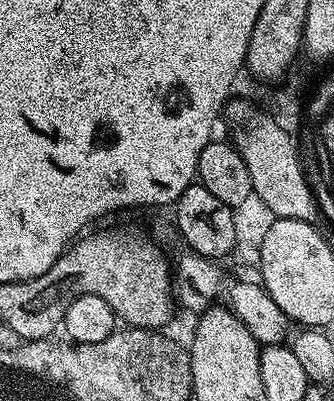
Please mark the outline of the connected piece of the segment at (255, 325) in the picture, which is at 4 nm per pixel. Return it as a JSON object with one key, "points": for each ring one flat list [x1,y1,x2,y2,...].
{"points":[[186,251,183,254,183,257,176,261,176,268,172,273,176,286,176,301,183,310,205,311,219,305,231,309,236,314,240,323,244,323,244,327,252,331,259,346,281,345,287,340,292,329,291,322,284,315,284,311,276,307,266,289,256,283,238,281,225,268,222,270,218,266,221,264,215,263,209,257,202,257,193,251]]}

